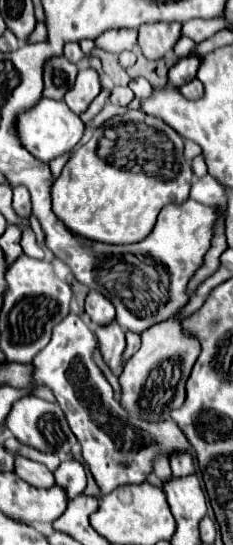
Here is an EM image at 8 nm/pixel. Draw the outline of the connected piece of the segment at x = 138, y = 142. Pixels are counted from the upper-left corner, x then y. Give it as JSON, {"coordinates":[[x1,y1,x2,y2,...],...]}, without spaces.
{"coordinates":[[129,109,123,115,111,117,105,125,95,129,93,137,85,145,71,153,61,175,53,183,51,195,55,215,71,231,87,239,115,245,143,241,153,231,157,215,165,205,189,199,193,171,189,161,183,157,183,143,185,139,173,127,141,109]]}

